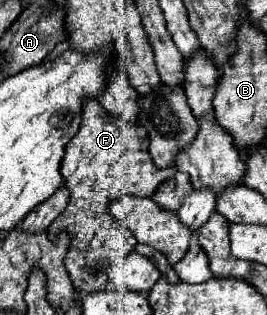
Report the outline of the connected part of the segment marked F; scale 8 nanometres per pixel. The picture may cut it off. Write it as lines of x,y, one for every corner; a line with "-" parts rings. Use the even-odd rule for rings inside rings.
82,100
82,124
78,134
68,142
62,158
62,176
70,192
66,210
50,224
48,232
58,236
62,230
70,234
70,248
66,252
66,272
72,284
84,292
106,290
110,266
126,256
114,252
114,238
118,234
116,220
110,216
110,202
124,194
152,196
152,192
178,170
176,166
158,168
148,154
146,128
140,124
124,124
102,108
90,108
90,100

